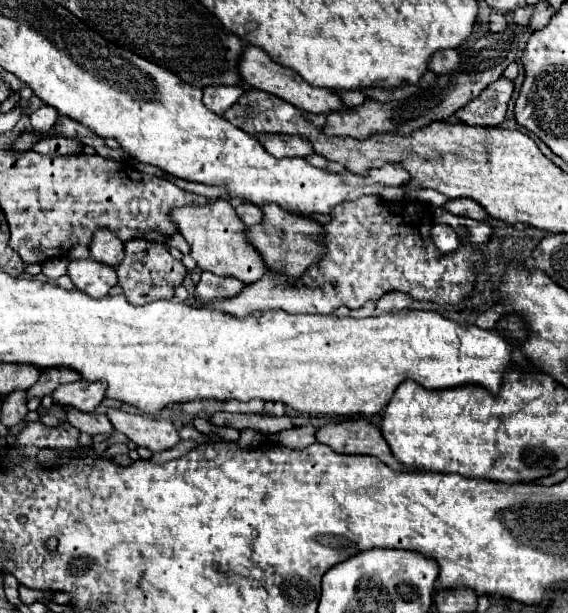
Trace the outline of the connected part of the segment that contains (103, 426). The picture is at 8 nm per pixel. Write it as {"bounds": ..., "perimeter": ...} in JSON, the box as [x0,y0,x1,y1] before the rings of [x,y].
{"bounds":[68,408,112,436],"perimeter":[[[68,408],[68,422],[78,428],[80,432],[86,432],[90,436],[98,434],[112,434],[112,422],[106,414],[86,414],[86,412],[74,412]]]}

